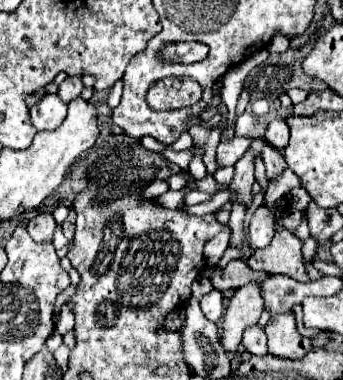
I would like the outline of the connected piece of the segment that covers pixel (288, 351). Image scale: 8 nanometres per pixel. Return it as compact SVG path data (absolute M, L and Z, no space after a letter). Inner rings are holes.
M280 314L268 320L264 332L268 336L268 354L298 360L310 352L310 340L298 334L294 314Z

